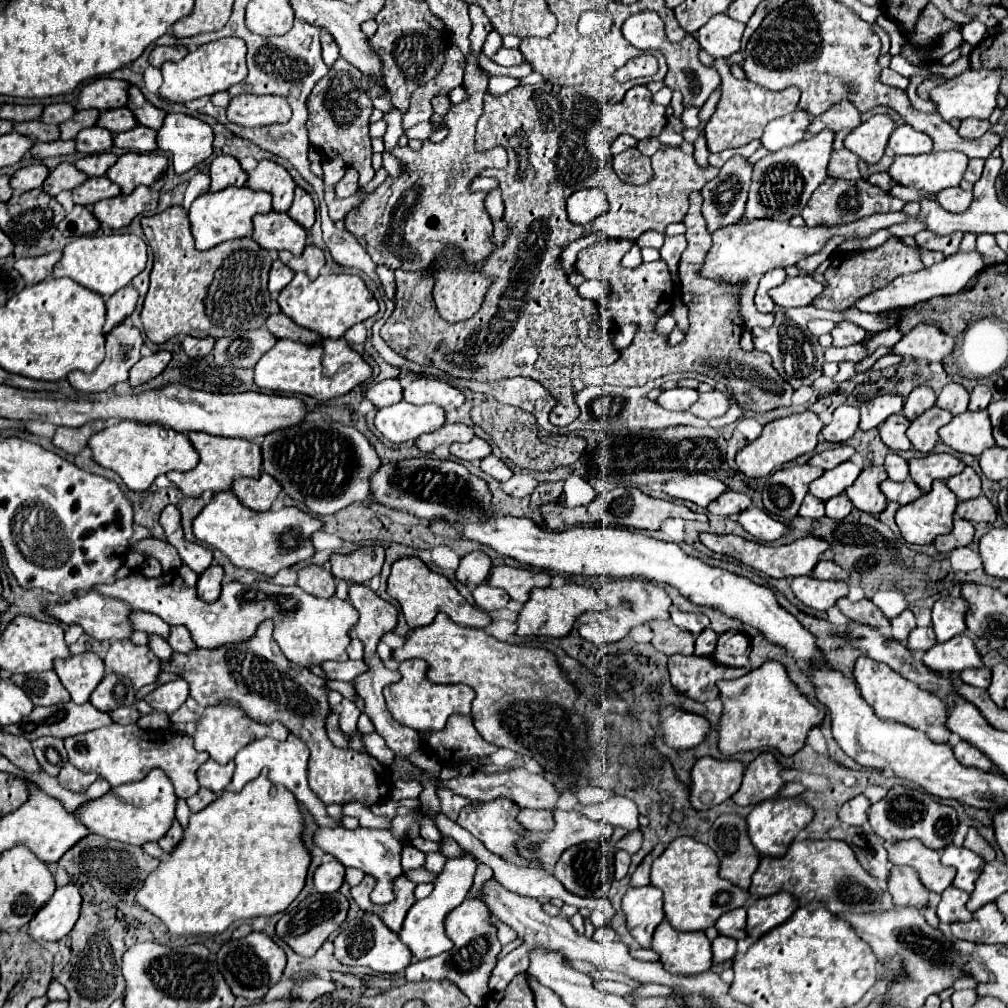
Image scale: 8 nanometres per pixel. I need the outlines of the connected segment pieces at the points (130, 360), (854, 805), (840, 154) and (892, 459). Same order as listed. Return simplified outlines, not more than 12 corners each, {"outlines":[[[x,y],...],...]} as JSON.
{"outlines":[[[125,320],[105,336],[105,360],[93,374],[67,380],[83,394],[127,380],[141,360],[141,332]],[[859,794],[843,804],[839,820],[845,826],[867,824],[869,798]],[[835,150],[827,174],[859,180],[857,162],[849,150]],[[895,454],[885,458],[889,478],[903,482],[909,476],[907,460]]]}

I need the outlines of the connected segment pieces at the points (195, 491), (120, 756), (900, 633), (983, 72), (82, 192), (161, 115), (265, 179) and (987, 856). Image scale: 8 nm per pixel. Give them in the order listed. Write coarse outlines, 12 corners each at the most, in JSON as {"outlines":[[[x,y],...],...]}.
{"outlines":[[[207,432],[187,434],[199,452],[167,478],[187,496],[231,490],[261,474],[261,446]],[[111,724],[65,738],[69,762],[111,786],[161,768],[179,798],[209,758],[193,736]],[[907,608],[891,618],[891,636],[907,640],[915,628],[915,616]],[[1003,68],[965,70],[931,92],[943,120],[987,120]],[[107,176],[87,178],[73,190],[73,202],[91,206],[121,190]],[[137,86],[127,108],[147,128],[161,128],[165,110],[153,106]],[[261,160],[249,172],[251,190],[273,194],[273,210],[287,212],[295,182],[273,160]],[[969,830],[963,846],[979,854],[985,862],[995,860],[995,850]]]}

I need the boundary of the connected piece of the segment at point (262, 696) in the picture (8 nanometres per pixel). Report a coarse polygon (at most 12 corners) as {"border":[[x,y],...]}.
{"border":[[255,636],[173,652],[161,672],[203,708],[229,700],[311,750],[325,806],[373,806],[389,768],[329,740],[327,680]]}

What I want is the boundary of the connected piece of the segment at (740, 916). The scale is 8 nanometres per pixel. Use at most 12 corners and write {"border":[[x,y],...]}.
{"border":[[743,908],[725,912],[715,928],[721,936],[735,940],[745,938]]}

